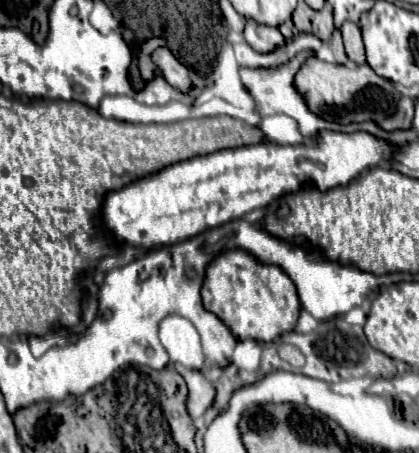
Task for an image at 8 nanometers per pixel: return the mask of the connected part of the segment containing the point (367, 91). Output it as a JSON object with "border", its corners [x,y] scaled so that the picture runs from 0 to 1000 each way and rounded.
{"border":[[[740,124],[706,163],[706,194],[716,194],[716,203],[730,212],[730,225],[749,252],[768,256],[773,265],[802,269],[807,247],[811,274],[874,269],[878,260],[907,269],[912,260],[940,256],[955,221],[955,203],[940,194],[940,185],[931,177],[916,177],[912,168],[897,168],[897,159],[878,141],[826,150],[768,137],[754,124]]]}

